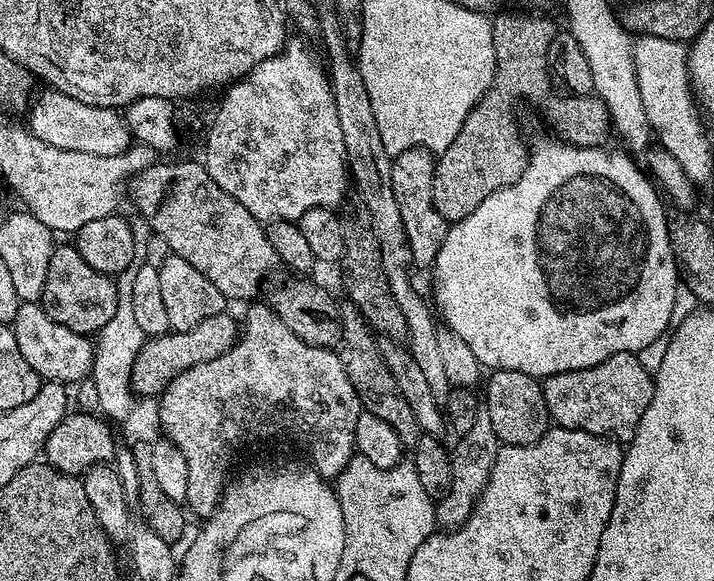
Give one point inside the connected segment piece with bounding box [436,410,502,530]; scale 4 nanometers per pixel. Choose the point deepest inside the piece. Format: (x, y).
(473, 458)

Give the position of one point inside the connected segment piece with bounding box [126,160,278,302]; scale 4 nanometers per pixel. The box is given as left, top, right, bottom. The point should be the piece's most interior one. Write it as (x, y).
(188, 211)

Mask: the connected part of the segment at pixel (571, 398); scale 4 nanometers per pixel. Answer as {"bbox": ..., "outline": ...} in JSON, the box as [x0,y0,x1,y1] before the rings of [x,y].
{"bbox":[542,352,656,442],"outline":[[[631,352],[614,354],[586,370],[543,377],[542,387],[549,417],[559,427],[611,436],[620,442],[631,440],[656,389],[653,373],[642,366],[639,355]]]}

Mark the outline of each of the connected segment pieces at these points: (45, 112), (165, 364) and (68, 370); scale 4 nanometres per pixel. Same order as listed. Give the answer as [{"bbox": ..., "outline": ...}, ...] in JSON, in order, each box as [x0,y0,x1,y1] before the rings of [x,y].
[{"bbox":[26,91,134,156],"outline":[[[44,91],[48,92],[42,93],[40,97],[37,95],[31,101],[30,107],[27,109],[29,112],[28,121],[26,121],[28,131],[34,133],[38,138],[42,138],[42,142],[46,142],[58,150],[77,152],[78,154],[94,154],[95,156],[122,154],[128,148],[133,147],[134,139],[131,130],[127,126],[125,117],[117,109],[90,106],[86,102],[78,102],[74,98],[70,98],[65,92]]]},{"bbox":[131,310,238,397],"outline":[[[225,310],[206,318],[206,322],[198,322],[194,330],[181,332],[167,331],[163,336],[145,339],[140,353],[134,359],[131,390],[137,397],[159,397],[166,390],[168,383],[178,374],[198,366],[202,362],[214,362],[214,358],[222,358],[226,350],[235,346],[238,339],[238,324],[232,321],[231,311]]]},{"bbox":[10,302,95,386],"outline":[[[21,302],[10,327],[18,342],[18,350],[22,350],[22,358],[26,358],[26,362],[34,366],[41,381],[58,380],[65,386],[72,386],[75,380],[87,381],[91,377],[92,363],[95,360],[93,341],[54,322],[54,318],[45,314],[43,304]]]}]

